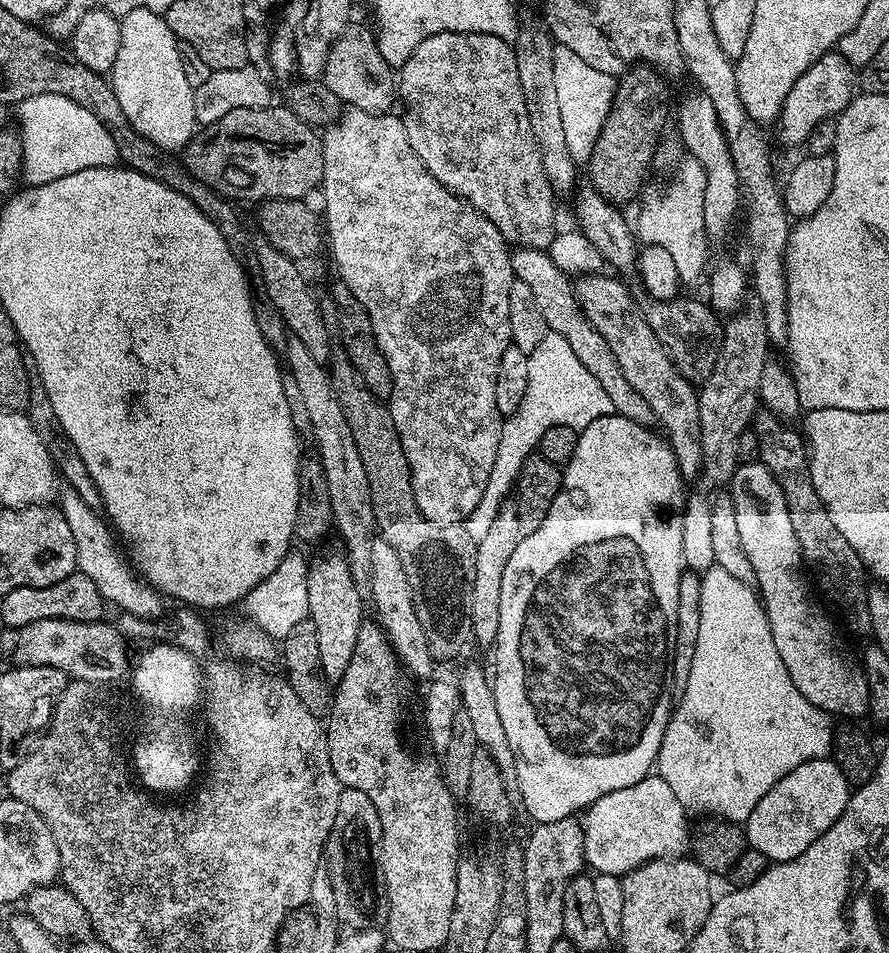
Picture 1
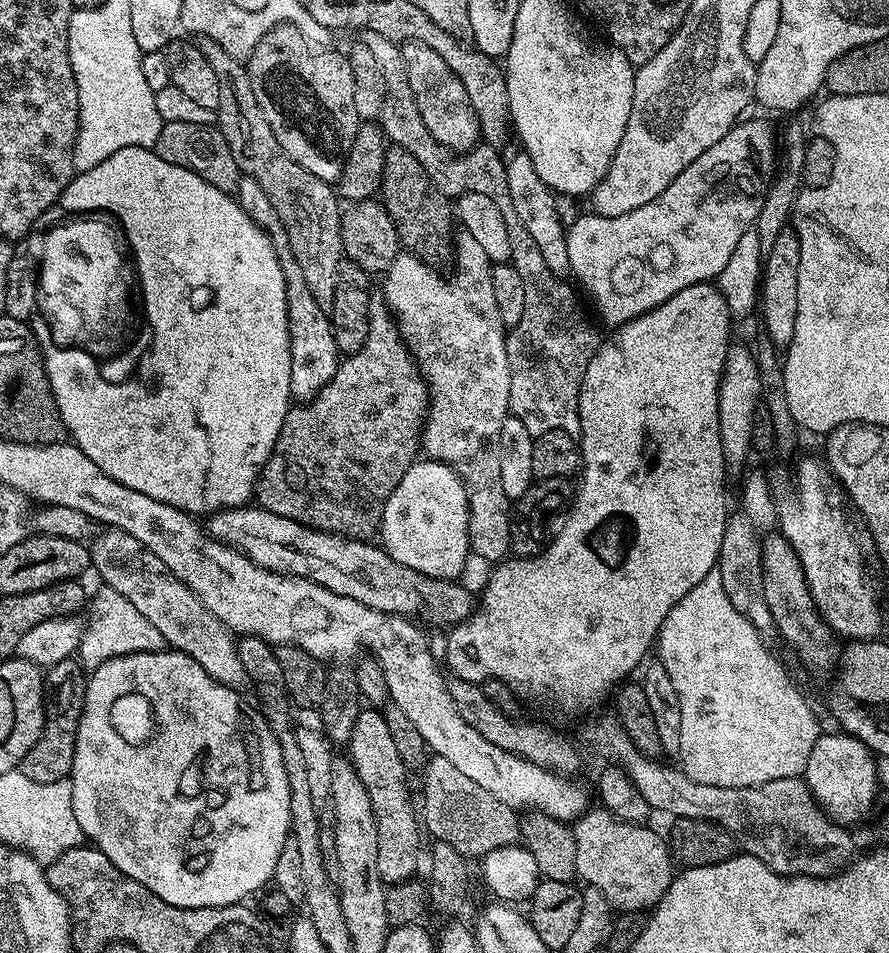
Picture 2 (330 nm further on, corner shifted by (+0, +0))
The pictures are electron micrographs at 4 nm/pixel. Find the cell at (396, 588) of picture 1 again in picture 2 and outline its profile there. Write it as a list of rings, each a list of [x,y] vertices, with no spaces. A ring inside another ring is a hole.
[[[452,678],[447,681],[447,686],[454,698],[454,706],[458,706],[458,714],[462,714],[465,722],[474,726],[474,730],[478,730],[478,734],[482,734],[486,742],[494,742],[494,746],[526,758],[546,770],[558,772],[561,776],[572,778],[577,775],[580,756],[576,753],[575,746],[562,735],[544,724],[531,724],[530,721],[524,720],[525,718],[506,715],[502,710],[498,710],[498,706],[494,706],[494,702],[490,702],[490,698],[486,698],[480,684]]]

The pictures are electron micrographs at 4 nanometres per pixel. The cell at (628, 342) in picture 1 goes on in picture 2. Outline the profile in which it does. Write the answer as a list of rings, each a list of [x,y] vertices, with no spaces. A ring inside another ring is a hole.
[[[522,146],[515,147],[509,147],[502,156],[506,182],[510,190],[510,202],[514,202],[514,210],[518,218],[522,218],[522,226],[526,226],[530,238],[534,238],[534,243],[538,245],[538,250],[542,250],[542,258],[546,266],[550,266],[550,270],[556,276],[567,277],[571,273],[572,266],[566,224],[565,221],[560,221],[562,212],[556,207],[557,193],[548,188],[542,182],[542,178],[538,178],[538,170],[534,170],[534,162],[530,162],[528,151]]]

